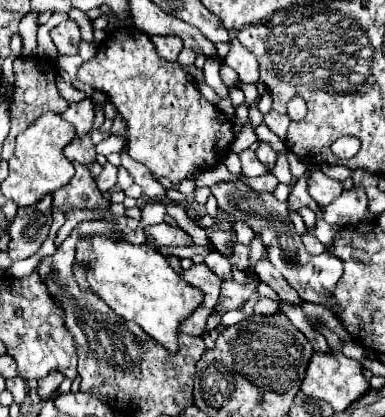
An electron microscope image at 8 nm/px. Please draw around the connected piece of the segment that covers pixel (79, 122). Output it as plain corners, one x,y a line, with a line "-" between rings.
80,100
80,102
76,102
76,104
70,104
68,110
62,112
62,118
68,120
70,124
74,124
78,136
90,132
90,130
92,130
92,122
94,122
92,102
90,102
90,100

